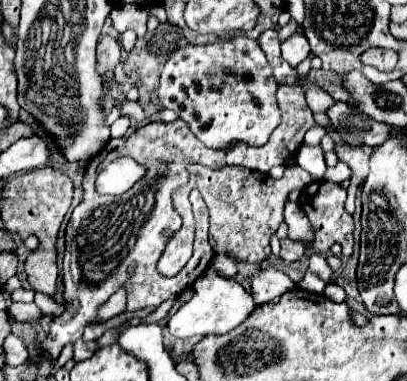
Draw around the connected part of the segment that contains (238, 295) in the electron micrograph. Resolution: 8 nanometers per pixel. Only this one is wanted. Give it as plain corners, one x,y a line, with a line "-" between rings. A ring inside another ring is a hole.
208,267
200,281
194,283
194,297
184,303
168,321
168,329
174,337
188,339
188,337
206,337
206,335
224,335
236,329
242,321
246,321
252,311
256,309
256,301
250,291
246,291
236,279
222,277
212,267

